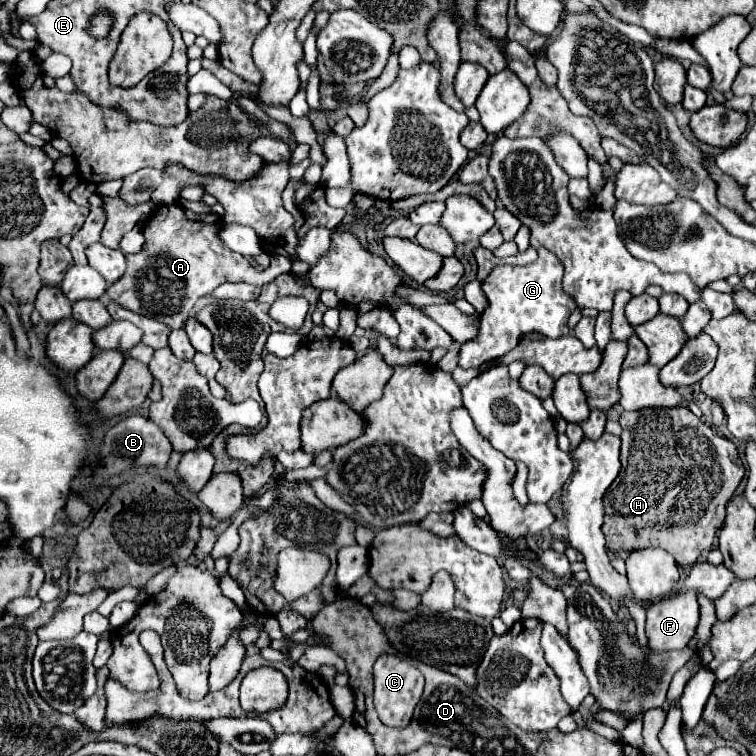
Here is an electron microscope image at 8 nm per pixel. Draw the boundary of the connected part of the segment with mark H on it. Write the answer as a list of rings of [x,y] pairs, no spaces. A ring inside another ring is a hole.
[[[688,407],[624,411],[620,415],[620,425],[622,469],[604,497],[606,517],[602,531],[606,535],[608,549],[614,553],[632,553],[634,549],[656,545],[672,553],[678,565],[694,565],[706,551],[710,551],[716,531],[724,525],[726,501],[730,501],[744,477],[744,467],[734,443],[712,431],[710,425],[702,423]],[[686,469],[694,469],[690,477],[682,475]]]

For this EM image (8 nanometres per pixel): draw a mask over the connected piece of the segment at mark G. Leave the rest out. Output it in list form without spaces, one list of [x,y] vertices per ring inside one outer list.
[[[538,249],[538,259],[530,265],[512,267],[498,265],[482,283],[488,297],[488,307],[480,315],[480,331],[474,339],[460,345],[458,365],[462,369],[480,367],[512,351],[522,335],[542,333],[546,337],[568,335],[568,317],[576,309],[570,297],[562,291],[562,263],[546,249]]]

